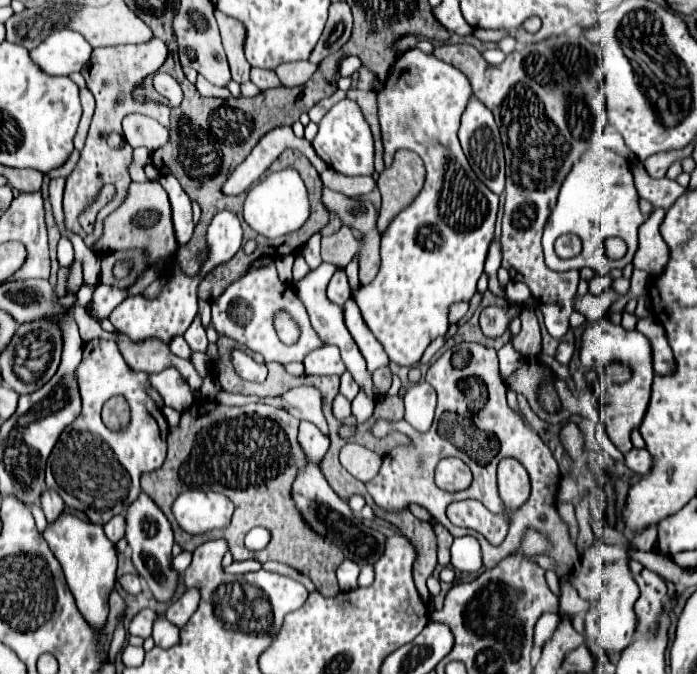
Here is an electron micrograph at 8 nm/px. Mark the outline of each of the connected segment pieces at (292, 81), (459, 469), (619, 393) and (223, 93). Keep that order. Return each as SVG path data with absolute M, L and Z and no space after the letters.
M308 60L304 62L290 62L290 64L282 64L276 68L278 72L278 78L282 82L282 86L286 88L294 88L294 86L300 86L300 84L306 84L310 80L310 76L314 74L316 66Z
M444 458L436 468L436 484L446 492L460 492L470 486L472 472L460 458Z
M604 316L596 322L588 322L584 332L582 332L582 338L580 338L578 360L580 360L582 372L596 370L602 376L604 368L612 362L620 362L620 364L626 364L630 368L628 382L608 386L608 398L606 398L606 408L604 408L604 426L606 426L612 442L616 444L616 448L622 454L632 450L630 434L634 428L638 428L642 424L642 418L646 414L646 406L650 402L654 370L652 370L652 356L648 352L650 350L648 344L650 342L646 340L644 334L640 334L638 330L624 330L620 324L612 324L608 316Z
M198 75L196 79L195 86L204 97L214 97L214 98L228 98L230 92L228 88L220 88L220 86L214 86L210 82L206 82L206 78L202 78L202 75Z

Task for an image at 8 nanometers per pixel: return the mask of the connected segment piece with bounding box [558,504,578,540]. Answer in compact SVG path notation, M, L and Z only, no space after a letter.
M562 504L562 506L558 506L558 514L560 514L562 520L570 526L570 536L572 536L572 540L576 540L578 526L576 526L576 516L574 516L574 506L572 506L572 504Z

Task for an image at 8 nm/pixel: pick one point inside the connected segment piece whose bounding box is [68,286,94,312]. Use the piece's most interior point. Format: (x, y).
(84, 294)

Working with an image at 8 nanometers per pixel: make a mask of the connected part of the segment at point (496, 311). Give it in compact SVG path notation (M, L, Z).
M511 305L486 307L480 314L480 330L486 338L498 338L506 332L516 316L519 316L519 310Z

